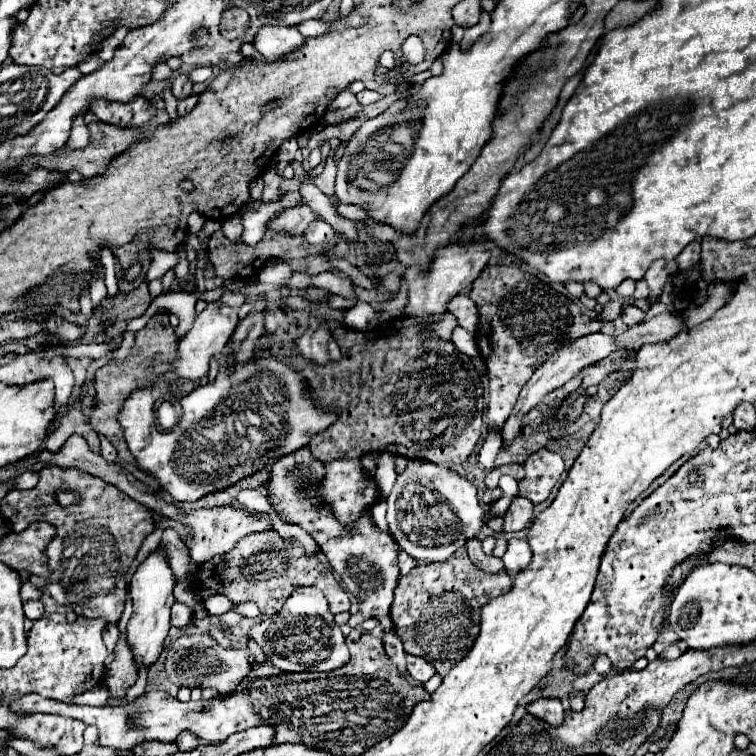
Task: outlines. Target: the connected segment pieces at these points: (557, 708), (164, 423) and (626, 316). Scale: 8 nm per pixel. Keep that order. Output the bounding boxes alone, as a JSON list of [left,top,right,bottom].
[[527,698,565,726],[157,400,177,430],[621,306,643,326]]

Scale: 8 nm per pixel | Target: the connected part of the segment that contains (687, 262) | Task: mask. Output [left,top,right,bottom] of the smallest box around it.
[675,240,701,270]

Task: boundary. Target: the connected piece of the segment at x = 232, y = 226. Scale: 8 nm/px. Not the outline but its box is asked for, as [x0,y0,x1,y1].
[221,214,243,242]

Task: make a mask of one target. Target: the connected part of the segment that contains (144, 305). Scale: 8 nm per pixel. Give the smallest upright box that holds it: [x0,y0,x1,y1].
[83,282,151,342]

